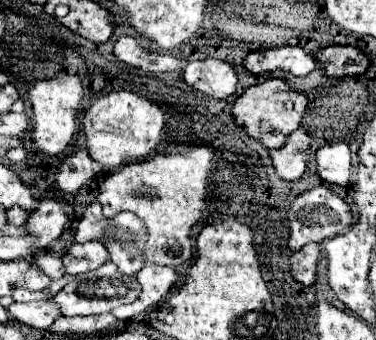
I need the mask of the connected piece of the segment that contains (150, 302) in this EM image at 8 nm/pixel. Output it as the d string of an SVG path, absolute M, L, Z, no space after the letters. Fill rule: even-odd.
M144 265L142 271L136 273L136 281L142 285L142 291L138 299L130 305L118 307L112 311L112 315L120 321L128 321L144 313L146 309L158 305L172 293L176 283L180 281L180 275L172 267L158 267L158 265Z

